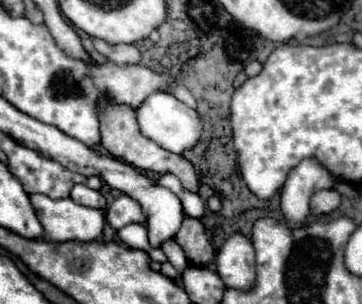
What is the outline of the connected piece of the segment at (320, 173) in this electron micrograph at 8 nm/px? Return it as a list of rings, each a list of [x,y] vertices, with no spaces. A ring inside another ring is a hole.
[[[316,158],[302,160],[296,168],[292,168],[280,190],[282,214],[286,216],[288,224],[292,228],[302,224],[310,212],[310,196],[318,190],[332,188],[334,184],[336,178]]]

